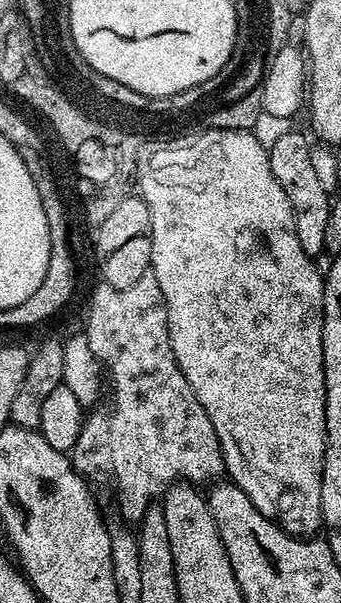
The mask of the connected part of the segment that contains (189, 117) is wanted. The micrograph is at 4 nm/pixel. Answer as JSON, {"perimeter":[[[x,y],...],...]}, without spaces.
{"perimeter":[[[238,18],[235,48],[225,66],[213,78],[173,97],[146,96],[145,104],[141,104],[141,106],[121,102],[121,100],[101,92],[101,88],[95,80],[99,80],[103,74],[93,70],[85,62],[73,41],[71,41],[73,58],[71,58],[71,54],[67,54],[63,50],[57,54],[59,62],[55,66],[49,66],[43,58],[35,58],[35,63],[39,72],[43,73],[43,78],[49,84],[49,88],[55,90],[77,114],[80,114],[85,122],[93,124],[93,126],[107,126],[133,133],[140,138],[157,134],[158,141],[179,142],[190,139],[194,135],[193,124],[195,122],[211,114],[213,116],[218,113],[221,106],[231,105],[239,98],[243,98],[249,90],[257,88],[262,83],[269,56],[267,38],[270,35],[271,26],[267,26],[269,30],[263,30],[263,34],[261,34],[261,24],[257,30],[255,30],[255,24],[257,22],[245,22],[243,18]]]}

